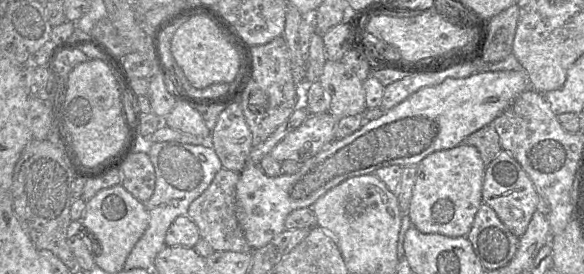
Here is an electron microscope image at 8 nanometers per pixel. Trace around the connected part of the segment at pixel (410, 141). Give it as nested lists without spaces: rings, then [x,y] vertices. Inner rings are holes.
[[[525,70],[483,71],[460,79],[447,78],[438,85],[418,90],[379,118],[364,122],[360,129],[351,135],[333,140],[315,156],[299,163],[300,168],[294,174],[270,177],[259,165],[247,163],[239,173],[235,190],[236,217],[246,241],[253,250],[267,245],[286,229],[285,219],[292,211],[311,207],[327,191],[348,178],[371,174],[390,165],[417,166],[426,156],[435,151],[460,145],[472,133],[492,124],[527,89],[532,88],[530,88],[530,81]]]

